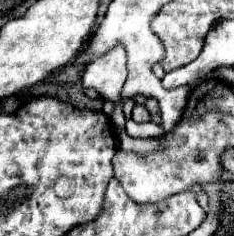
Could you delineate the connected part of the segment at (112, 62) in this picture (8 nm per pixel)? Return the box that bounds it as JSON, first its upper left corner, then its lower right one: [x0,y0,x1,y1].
[83,47,127,101]

